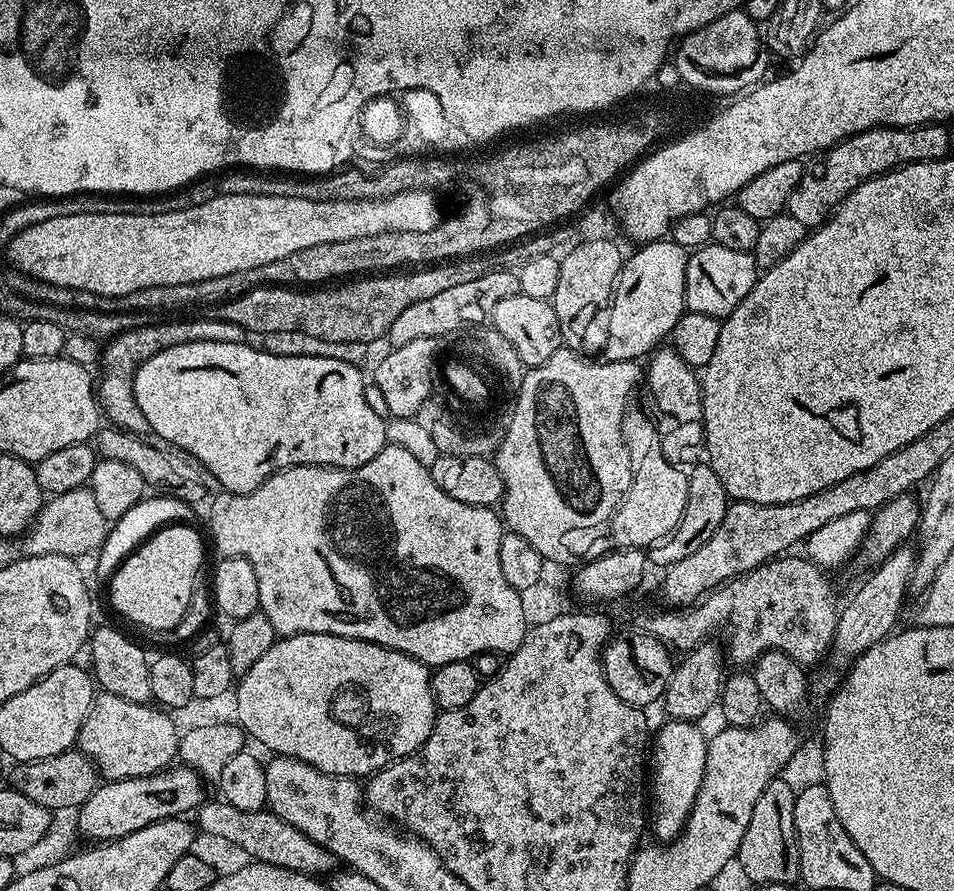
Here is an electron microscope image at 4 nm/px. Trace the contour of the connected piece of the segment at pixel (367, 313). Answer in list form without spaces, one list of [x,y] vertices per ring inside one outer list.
[[[552,230],[487,254],[460,258],[455,262],[436,262],[423,270],[408,270],[403,274],[372,274],[367,278],[352,278],[335,286],[320,286],[317,292],[304,292],[308,290],[297,290],[292,286],[254,286],[243,296],[215,305],[212,314],[217,320],[225,320],[255,332],[301,328],[306,334],[326,338],[326,342],[370,342],[381,339],[398,314],[406,310],[406,306],[422,298],[434,298],[434,294],[442,294],[442,290],[450,286],[474,282],[474,278],[482,278],[482,274],[519,269],[530,258],[543,252],[552,252],[559,244],[560,236],[556,230]]]

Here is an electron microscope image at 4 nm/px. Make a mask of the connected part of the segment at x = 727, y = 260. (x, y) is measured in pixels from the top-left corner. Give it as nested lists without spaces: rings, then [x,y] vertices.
[[[715,242],[703,244],[689,255],[686,262],[686,286],[684,302],[689,312],[710,314],[717,318],[729,316],[740,305],[742,298],[750,294],[756,285],[758,269],[751,252],[729,250]]]

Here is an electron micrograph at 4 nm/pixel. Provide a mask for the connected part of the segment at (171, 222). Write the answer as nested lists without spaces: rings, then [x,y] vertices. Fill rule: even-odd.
[[[413,190],[411,192],[394,192],[383,198],[313,198],[310,196],[271,196],[270,194],[226,194],[204,200],[202,206],[189,208],[173,208],[170,212],[91,212],[90,214],[66,214],[58,218],[50,218],[46,222],[27,225],[15,233],[16,236],[8,244],[8,260],[20,272],[33,276],[36,282],[53,288],[73,288],[90,294],[123,297],[134,294],[134,290],[147,288],[178,288],[181,286],[200,286],[205,282],[214,282],[223,276],[246,274],[252,268],[261,268],[270,262],[278,262],[282,258],[295,257],[307,253],[314,246],[346,242],[358,238],[370,238],[387,232],[432,232],[440,225],[442,213],[436,201],[437,193],[432,190]]]

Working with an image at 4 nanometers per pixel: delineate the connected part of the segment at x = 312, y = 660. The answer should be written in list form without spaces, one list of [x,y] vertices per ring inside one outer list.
[[[303,632],[302,634],[277,638],[270,646],[270,650],[266,650],[266,654],[262,654],[262,658],[258,658],[258,662],[254,662],[254,666],[250,666],[250,670],[245,676],[239,677],[234,688],[235,696],[235,723],[239,724],[251,739],[253,736],[262,747],[269,748],[269,753],[301,760],[331,776],[351,776],[353,778],[364,776],[363,778],[368,778],[382,771],[392,761],[401,760],[402,757],[410,755],[411,752],[418,751],[430,738],[432,727],[438,715],[438,709],[432,697],[432,678],[429,665],[415,660],[404,652],[387,648],[381,644],[372,644],[369,640],[351,640],[345,636],[335,636],[329,632]]]

